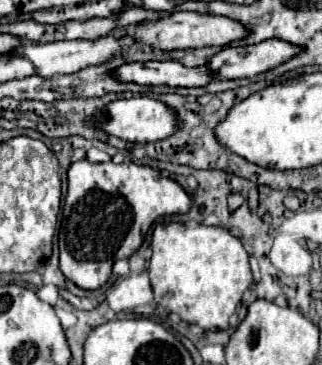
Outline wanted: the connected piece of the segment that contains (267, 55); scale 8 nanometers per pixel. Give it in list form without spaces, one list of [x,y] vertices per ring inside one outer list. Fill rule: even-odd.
[[[269,39],[247,47],[225,47],[213,55],[207,65],[221,79],[243,79],[265,73],[287,59],[299,55],[299,47],[283,43],[283,39]]]

